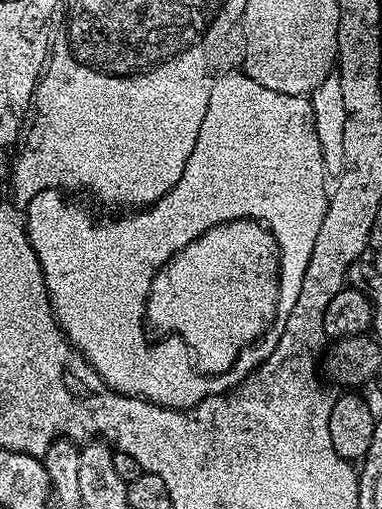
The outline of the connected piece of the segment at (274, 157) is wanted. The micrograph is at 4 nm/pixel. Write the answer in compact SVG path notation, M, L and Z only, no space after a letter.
M229 76L220 81L216 92L212 94L211 110L208 113L208 121L203 119L204 133L200 133L200 145L196 145L196 153L192 156L192 161L188 161L188 173L184 173L184 181L176 185L176 193L166 191L160 199L152 205L141 208L139 211L128 211L125 217L95 217L92 213L87 213L76 201L71 201L71 196L65 195L58 189L47 189L39 192L24 208L24 227L30 243L34 247L34 255L42 267L42 275L46 283L48 299L52 302L52 314L56 316L56 321L60 329L64 332L68 342L78 350L83 357L94 367L94 371L105 383L111 387L115 393L125 393L127 397L140 397L143 401L149 401L155 405L161 405L163 409L192 409L198 403L202 403L212 393L220 393L226 389L226 381L220 375L205 375L194 368L193 358L187 343L181 337L175 335L164 335L159 339L149 339L140 321L141 310L144 304L144 294L147 293L149 280L154 279L154 270L161 266L168 257L168 253L179 248L185 241L191 240L200 233L201 229L209 226L226 224L228 221L259 221L280 239L280 246L283 249L283 270L278 279L278 291L276 292L276 316L277 322L283 323L290 319L294 311L294 303L298 303L298 295L302 295L302 283L306 279L306 267L314 255L314 242L316 242L316 232L320 229L322 221L326 219L328 202L330 200L330 189L324 186L326 174L324 172L324 160L322 159L322 143L318 143L318 131L314 127L314 107L307 96L281 96L268 92L267 89L251 84L245 77Z

